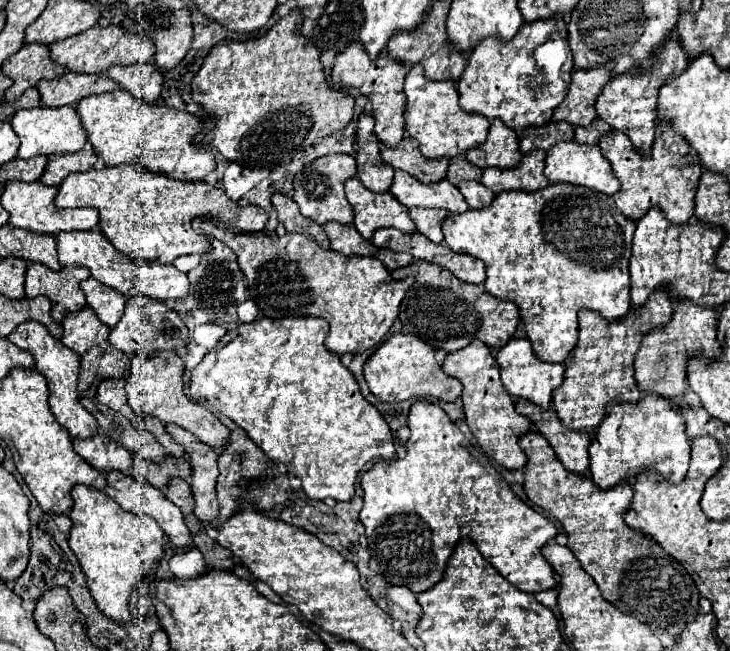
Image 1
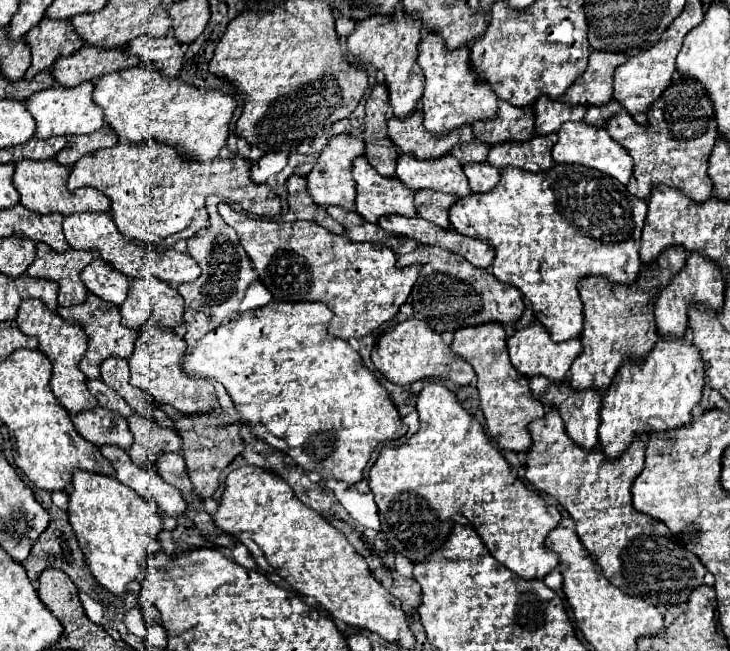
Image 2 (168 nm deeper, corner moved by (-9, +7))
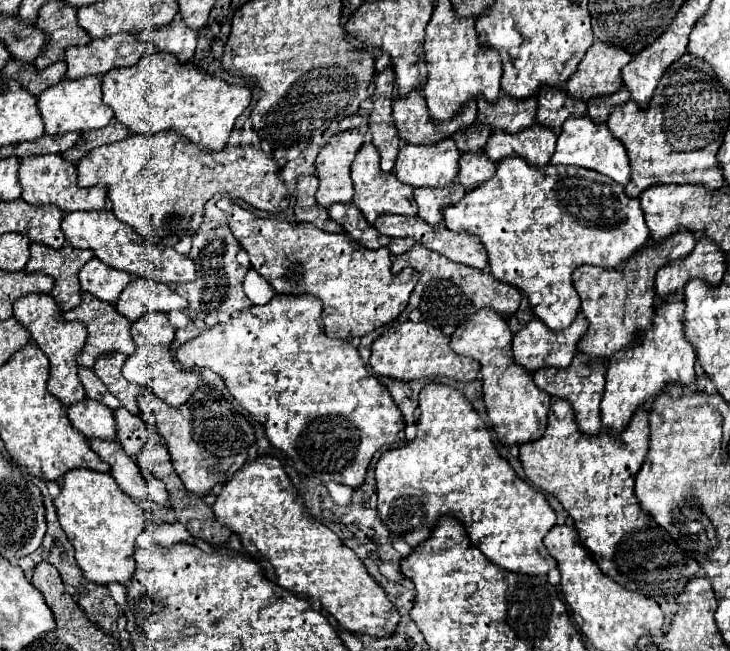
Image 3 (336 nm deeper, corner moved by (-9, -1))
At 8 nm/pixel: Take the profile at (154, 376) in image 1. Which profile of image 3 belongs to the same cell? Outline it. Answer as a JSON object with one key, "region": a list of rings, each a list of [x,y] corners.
{"region":[[[150,311],[150,315],[144,315],[138,323],[132,323],[132,339],[136,341],[136,353],[130,355],[122,367],[122,375],[140,387],[152,389],[164,403],[172,407],[184,405],[194,391],[198,391],[201,375],[194,371],[184,371],[178,367],[178,363],[172,357],[170,345],[174,343],[174,329],[168,325],[168,317],[158,311]]]}

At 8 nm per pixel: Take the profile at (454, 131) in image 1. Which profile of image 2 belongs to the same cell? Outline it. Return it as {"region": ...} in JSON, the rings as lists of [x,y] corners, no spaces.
{"region":[[[424,31],[420,41],[418,63],[426,75],[426,87],[422,95],[424,127],[434,135],[442,137],[466,123],[476,119],[492,119],[498,111],[498,97],[486,81],[482,81],[470,67],[470,47],[462,45],[458,49],[448,49],[442,35],[436,31]]]}

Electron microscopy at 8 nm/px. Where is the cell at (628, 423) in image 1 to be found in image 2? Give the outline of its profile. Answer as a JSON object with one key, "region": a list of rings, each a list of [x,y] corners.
{"region":[[[690,335],[672,339],[664,337],[660,339],[650,355],[642,359],[642,363],[622,363],[622,371],[614,377],[614,383],[610,383],[610,391],[602,397],[600,407],[600,445],[606,457],[618,457],[624,449],[630,447],[630,443],[638,437],[648,437],[652,433],[662,433],[668,429],[678,429],[682,425],[688,425],[692,419],[692,409],[700,403],[704,389],[704,363],[700,359],[700,351],[692,345]]]}

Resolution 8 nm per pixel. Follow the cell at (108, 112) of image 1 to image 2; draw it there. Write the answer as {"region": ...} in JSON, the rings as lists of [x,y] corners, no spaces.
{"region":[[[150,63],[102,75],[96,81],[94,103],[104,109],[104,119],[116,131],[120,141],[146,143],[154,137],[196,161],[208,161],[220,155],[220,149],[228,139],[228,123],[236,109],[236,99],[230,93],[198,89],[184,83],[180,77],[164,77]]]}

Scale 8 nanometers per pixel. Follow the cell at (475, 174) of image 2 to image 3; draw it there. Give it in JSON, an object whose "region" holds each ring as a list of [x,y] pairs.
{"region":[[[462,155],[460,157],[460,173],[458,173],[458,181],[468,189],[476,189],[478,185],[482,185],[484,181],[488,181],[490,177],[494,177],[496,173],[496,165],[490,163],[490,159],[486,159],[486,155]]]}

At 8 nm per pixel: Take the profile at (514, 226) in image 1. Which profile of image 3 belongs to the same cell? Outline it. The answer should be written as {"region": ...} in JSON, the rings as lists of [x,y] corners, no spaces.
{"region":[[[508,157],[498,163],[494,179],[488,179],[482,187],[468,191],[466,197],[454,207],[446,207],[444,225],[456,233],[476,235],[488,253],[492,275],[524,293],[530,301],[532,313],[550,331],[570,327],[578,315],[580,301],[572,287],[574,269],[582,265],[616,269],[636,255],[650,237],[638,199],[630,199],[622,185],[606,179],[606,175],[598,175],[582,167],[548,165],[544,169],[536,169],[520,157]]]}

